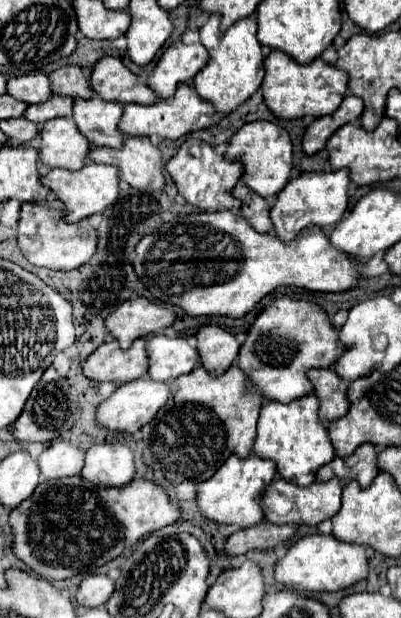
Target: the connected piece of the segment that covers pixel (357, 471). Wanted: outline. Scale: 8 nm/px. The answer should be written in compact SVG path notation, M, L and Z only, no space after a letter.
M364 443L350 457L334 457L330 463L320 467L316 473L316 481L328 481L334 475L342 481L356 479L360 487L368 487L378 475L376 459L378 459L376 445Z

